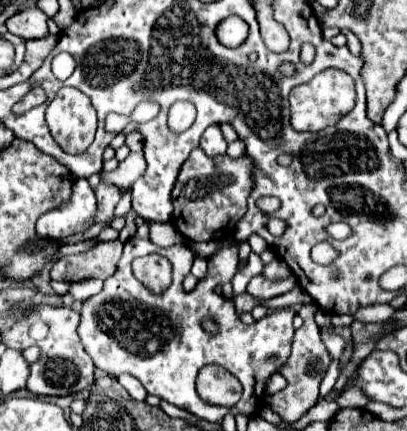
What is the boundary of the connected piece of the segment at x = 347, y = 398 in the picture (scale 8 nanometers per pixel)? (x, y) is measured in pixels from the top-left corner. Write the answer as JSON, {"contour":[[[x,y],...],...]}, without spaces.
{"contour":[[[352,387],[339,394],[339,398],[335,397],[334,400],[339,400],[340,408],[365,408],[371,401],[359,387]]]}

